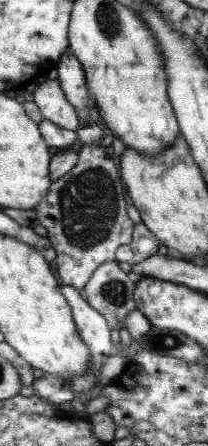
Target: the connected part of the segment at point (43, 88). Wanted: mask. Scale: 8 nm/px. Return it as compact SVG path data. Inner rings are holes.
M48 78L38 84L33 92L33 101L38 105L44 119L69 131L80 128L79 114L67 99L58 79Z

